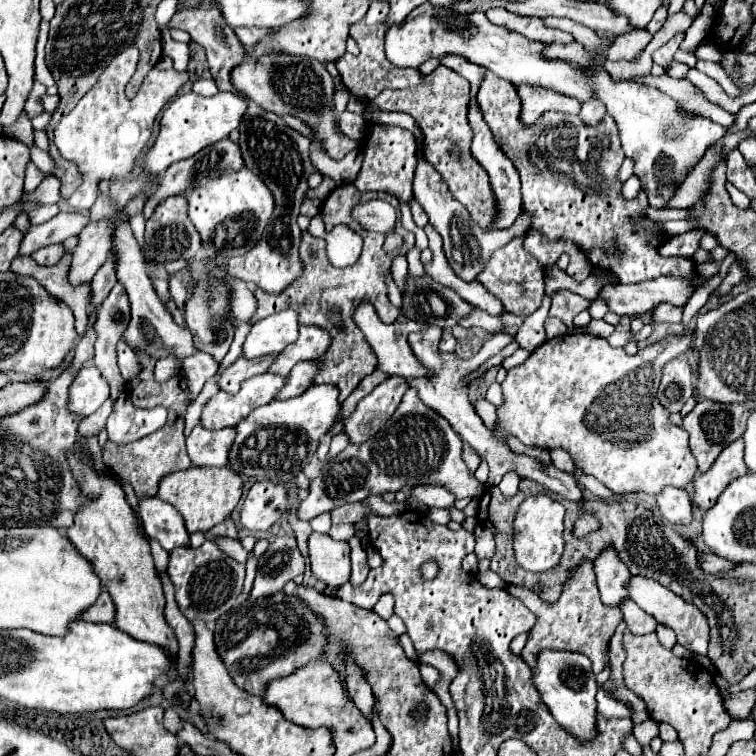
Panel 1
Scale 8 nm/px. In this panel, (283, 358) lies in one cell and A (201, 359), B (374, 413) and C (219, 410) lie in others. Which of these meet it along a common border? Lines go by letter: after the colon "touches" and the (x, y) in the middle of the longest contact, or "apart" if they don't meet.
A: apart
B: apart
C: touches (276, 374)

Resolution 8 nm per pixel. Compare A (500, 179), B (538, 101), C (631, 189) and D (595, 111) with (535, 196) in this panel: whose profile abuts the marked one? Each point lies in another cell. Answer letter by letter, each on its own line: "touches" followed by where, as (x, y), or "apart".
A: touches (502, 151)
B: touches (541, 115)
C: touches (625, 197)
D: touches (592, 125)

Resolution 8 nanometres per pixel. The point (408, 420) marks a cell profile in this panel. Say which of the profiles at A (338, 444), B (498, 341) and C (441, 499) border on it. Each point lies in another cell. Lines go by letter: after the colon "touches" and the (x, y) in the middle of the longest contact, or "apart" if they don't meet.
A: touches (336, 454)
B: touches (436, 412)
C: touches (437, 484)

